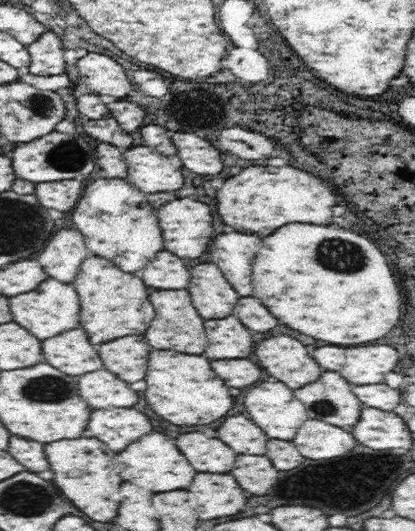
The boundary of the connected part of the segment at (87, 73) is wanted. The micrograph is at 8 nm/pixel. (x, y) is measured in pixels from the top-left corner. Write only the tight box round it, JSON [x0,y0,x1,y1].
[76,53,136,99]

